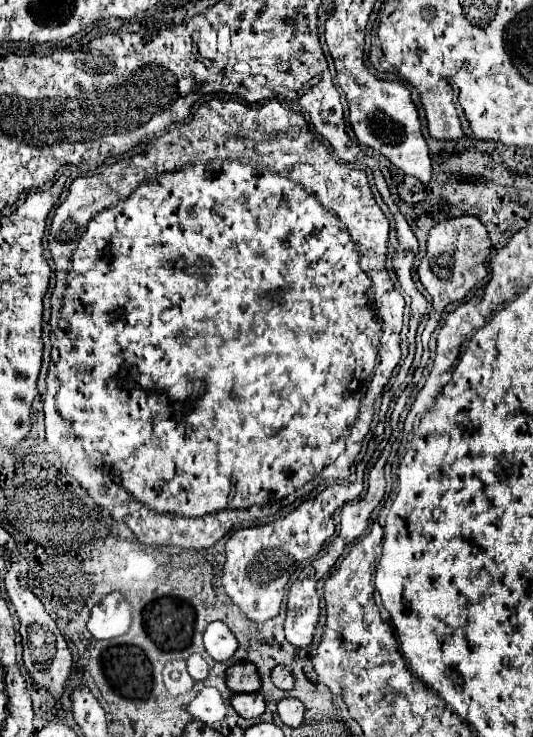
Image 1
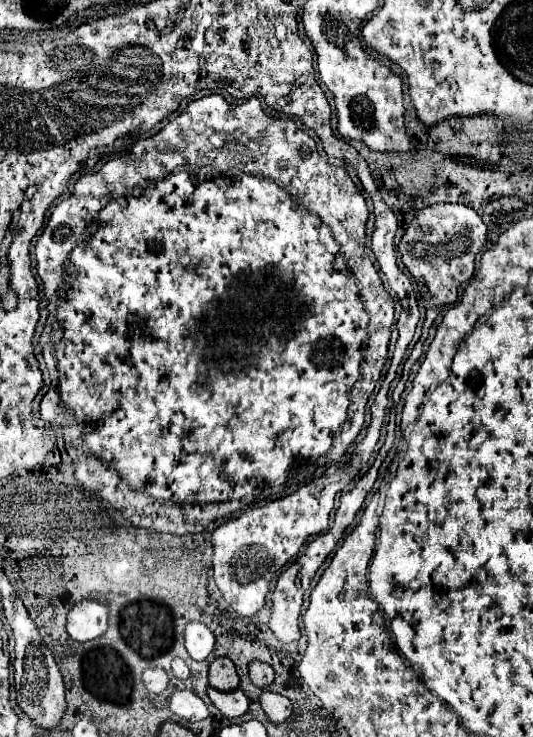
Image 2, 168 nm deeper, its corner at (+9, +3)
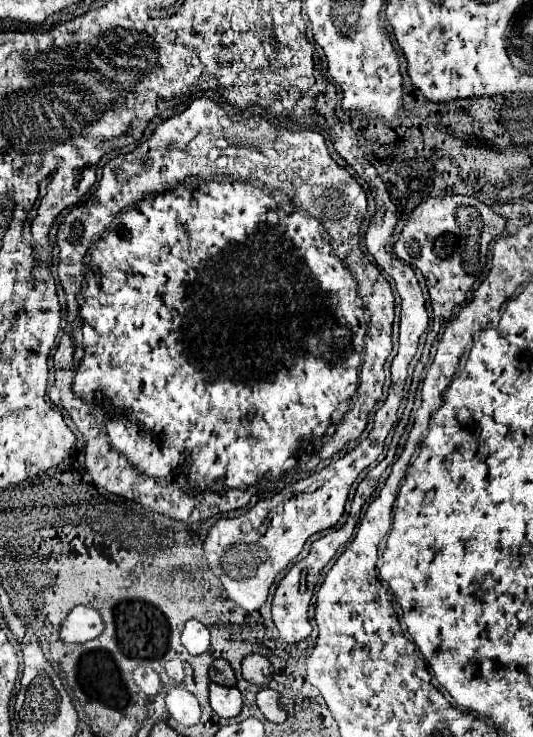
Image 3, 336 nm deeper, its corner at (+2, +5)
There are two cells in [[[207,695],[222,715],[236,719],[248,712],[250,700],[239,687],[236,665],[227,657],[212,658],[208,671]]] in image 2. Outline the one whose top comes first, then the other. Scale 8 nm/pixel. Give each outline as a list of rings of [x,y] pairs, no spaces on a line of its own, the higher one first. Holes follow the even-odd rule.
[[[227,657],[212,658],[208,671],[209,687],[223,692],[239,688],[240,678],[236,665]]]
[[[209,687],[207,695],[210,701],[222,715],[229,719],[236,719],[248,712],[250,707],[250,700],[246,697],[241,687],[235,688],[230,692],[223,692],[223,690],[216,690],[216,688]]]

